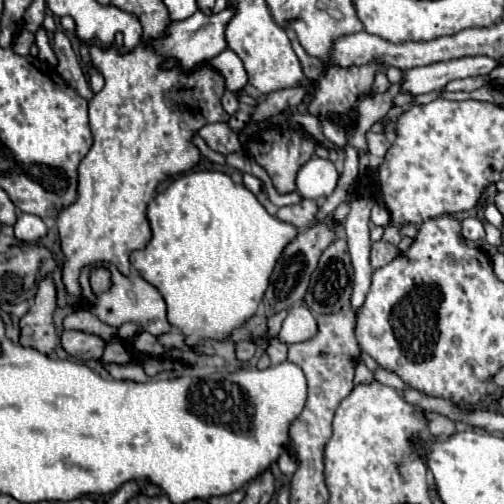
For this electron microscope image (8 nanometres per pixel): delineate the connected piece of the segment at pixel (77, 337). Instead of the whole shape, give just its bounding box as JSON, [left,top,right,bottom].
[60,330,106,360]

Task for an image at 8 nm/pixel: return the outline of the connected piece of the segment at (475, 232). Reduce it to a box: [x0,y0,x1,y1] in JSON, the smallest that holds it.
[462,218,486,242]

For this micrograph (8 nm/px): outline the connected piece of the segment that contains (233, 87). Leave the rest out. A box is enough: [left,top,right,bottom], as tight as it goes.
[208,48,258,106]

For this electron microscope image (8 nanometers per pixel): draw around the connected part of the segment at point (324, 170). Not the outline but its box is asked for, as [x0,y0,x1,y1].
[296,156,338,200]

